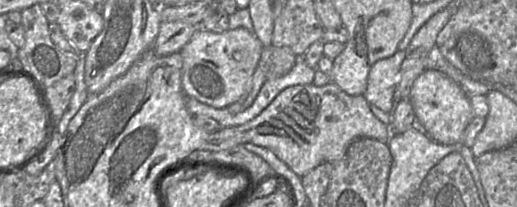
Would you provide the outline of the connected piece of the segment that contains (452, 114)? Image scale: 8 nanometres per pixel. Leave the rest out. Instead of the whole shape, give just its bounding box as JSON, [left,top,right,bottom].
[409,68,474,145]

